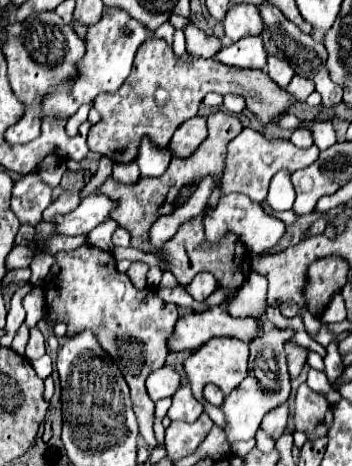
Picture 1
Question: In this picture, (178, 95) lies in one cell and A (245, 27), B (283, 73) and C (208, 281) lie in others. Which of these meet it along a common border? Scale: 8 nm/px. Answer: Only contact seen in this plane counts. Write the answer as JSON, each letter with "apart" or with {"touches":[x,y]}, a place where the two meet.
{"A":"apart","B":{"touches":[273,80]},"C":"apart"}

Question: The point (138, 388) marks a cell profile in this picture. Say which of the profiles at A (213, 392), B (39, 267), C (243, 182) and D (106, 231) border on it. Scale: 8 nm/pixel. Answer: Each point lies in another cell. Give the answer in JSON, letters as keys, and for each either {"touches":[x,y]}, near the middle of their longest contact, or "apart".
{"A":"apart","B":{"touches":[53,264]},"C":"apart","D":{"touches":[98,248]}}

